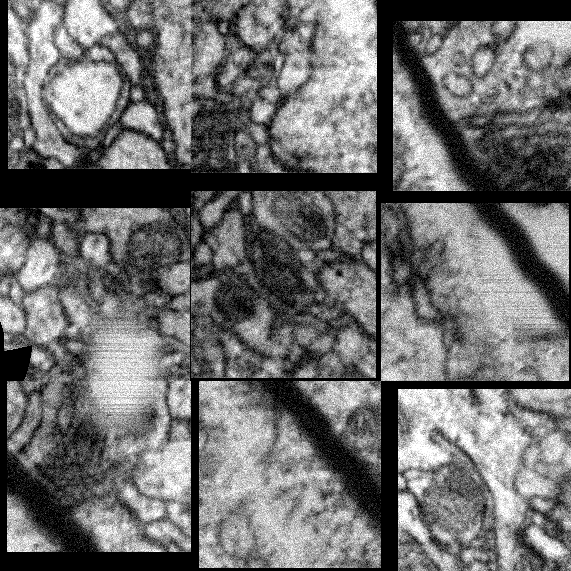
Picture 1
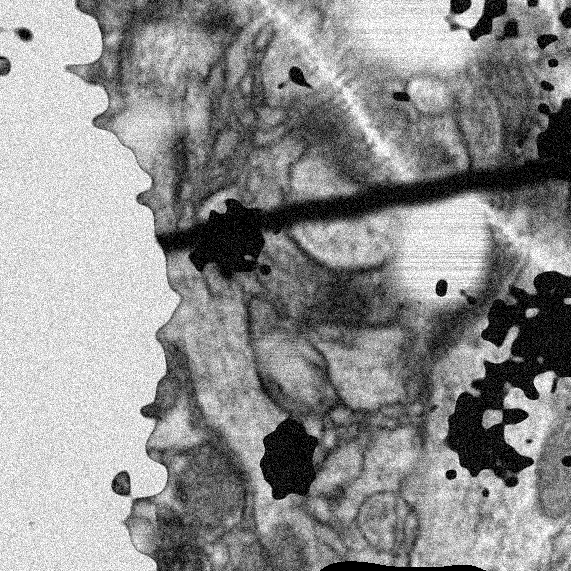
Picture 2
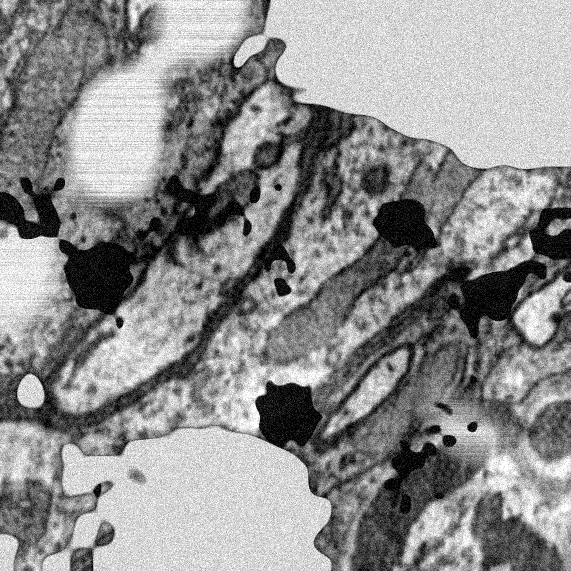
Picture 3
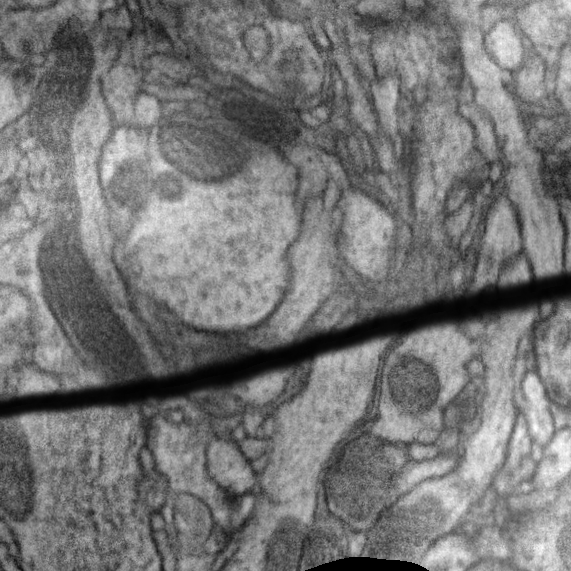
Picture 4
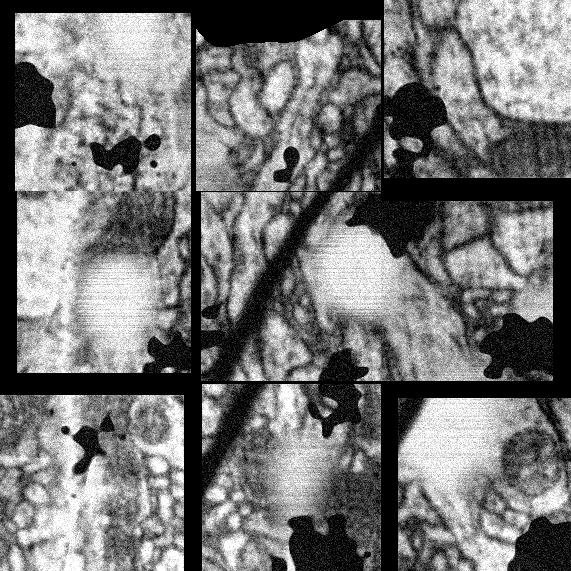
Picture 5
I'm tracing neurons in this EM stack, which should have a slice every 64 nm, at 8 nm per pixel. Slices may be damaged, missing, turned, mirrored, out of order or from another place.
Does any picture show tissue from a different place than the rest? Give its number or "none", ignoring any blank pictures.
3

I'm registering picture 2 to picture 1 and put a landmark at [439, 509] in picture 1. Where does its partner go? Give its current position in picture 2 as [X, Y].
[201, 490]

